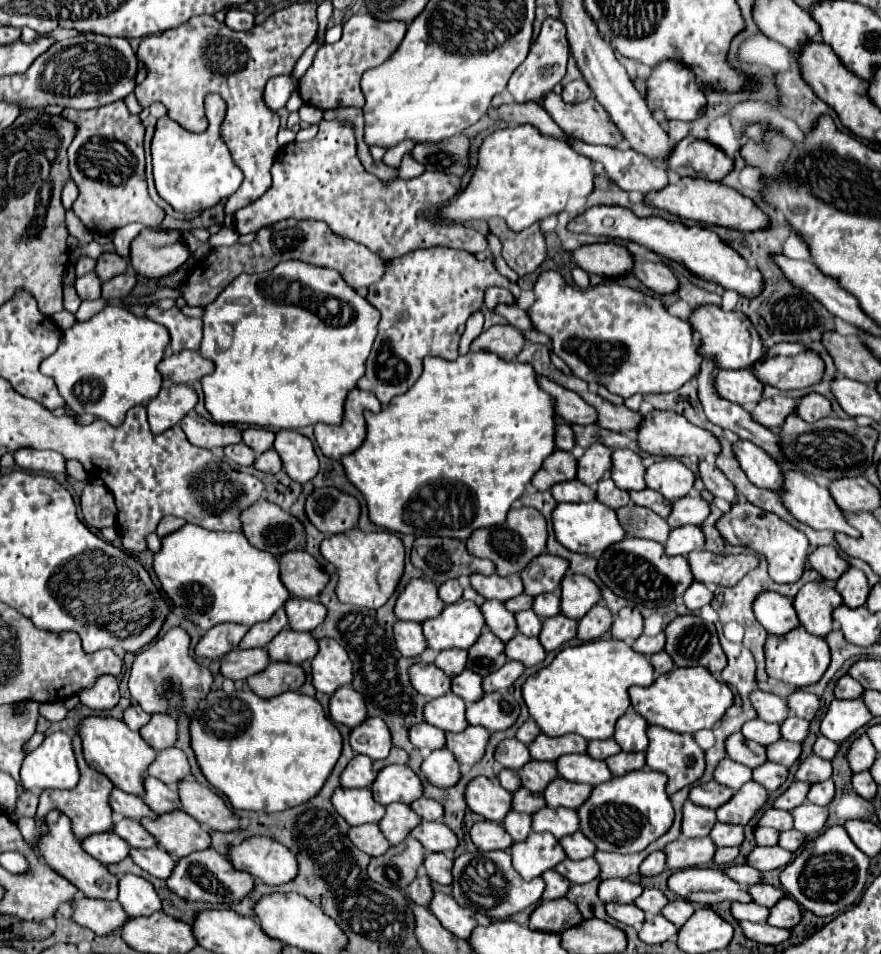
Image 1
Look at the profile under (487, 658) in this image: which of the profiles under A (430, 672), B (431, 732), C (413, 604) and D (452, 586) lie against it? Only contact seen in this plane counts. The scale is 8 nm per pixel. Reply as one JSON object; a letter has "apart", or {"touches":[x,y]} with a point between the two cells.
{"A":"apart","B":"apart","C":"apart","D":"apart"}

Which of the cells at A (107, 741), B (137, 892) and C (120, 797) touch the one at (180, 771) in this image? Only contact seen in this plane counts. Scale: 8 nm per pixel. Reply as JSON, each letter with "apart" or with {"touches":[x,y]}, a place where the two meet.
{"A":{"touches":[152,763]},"B":"apart","C":"apart"}

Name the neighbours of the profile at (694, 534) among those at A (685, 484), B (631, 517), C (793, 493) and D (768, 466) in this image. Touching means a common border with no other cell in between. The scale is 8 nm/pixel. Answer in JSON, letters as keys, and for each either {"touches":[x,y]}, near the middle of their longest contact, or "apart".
{"A":"apart","B":{"touches":[668,536]},"C":"apart","D":"apart"}

